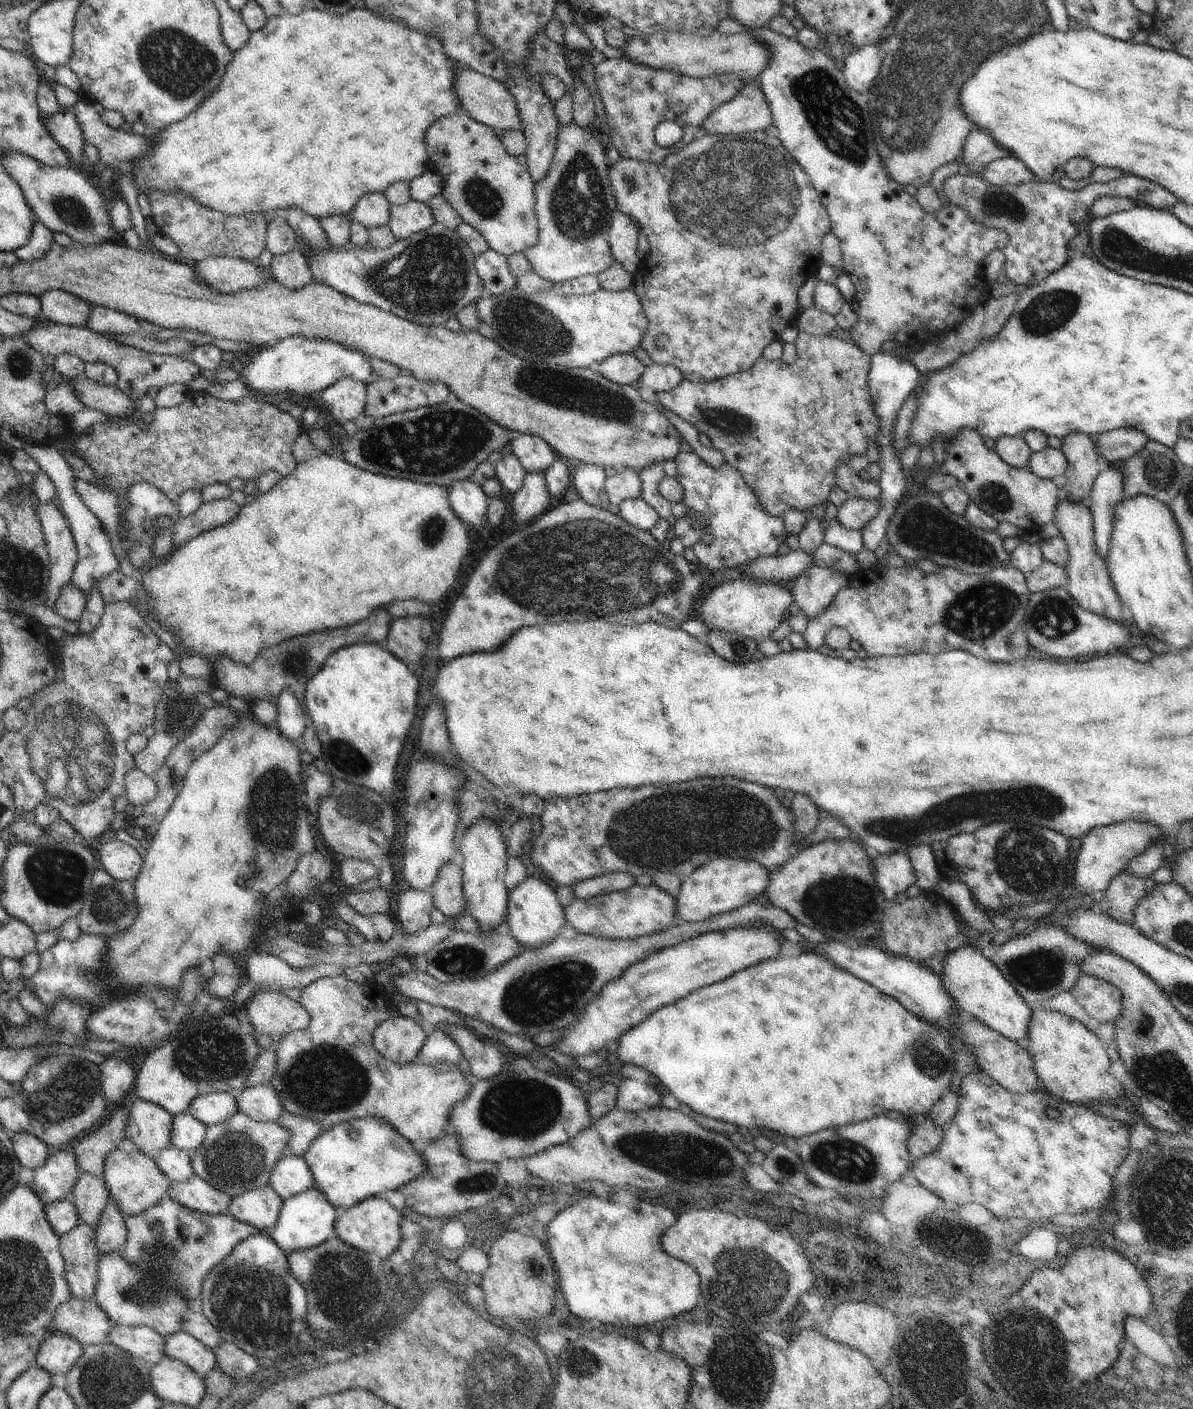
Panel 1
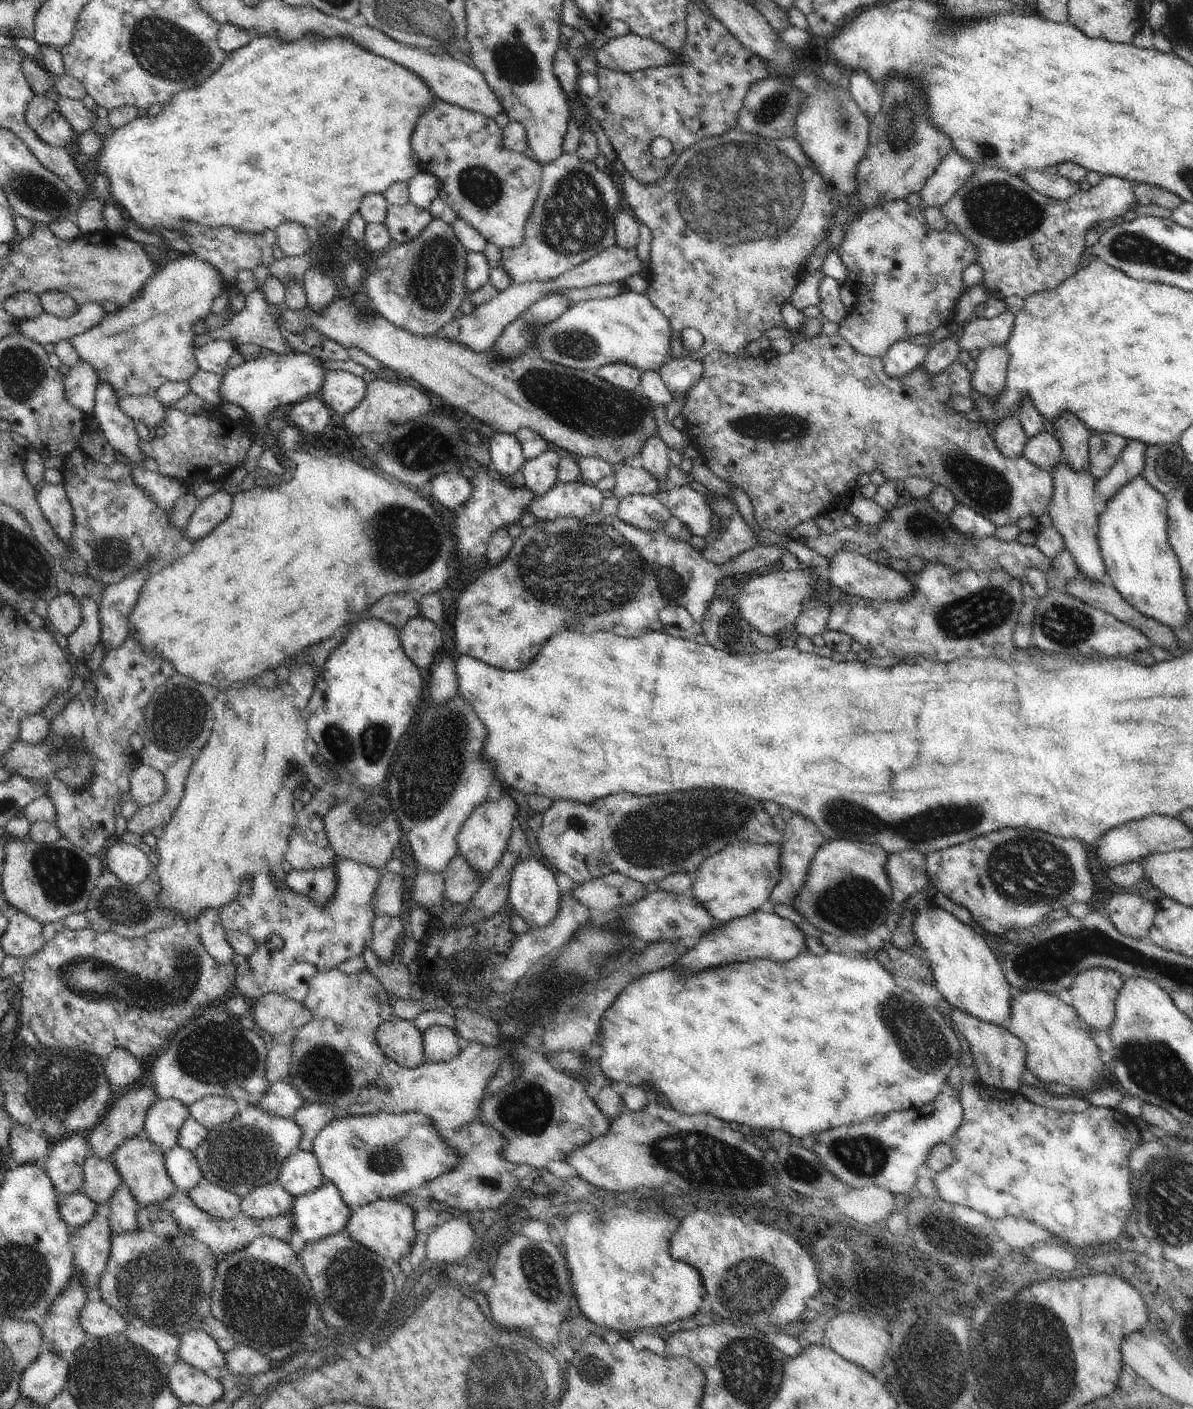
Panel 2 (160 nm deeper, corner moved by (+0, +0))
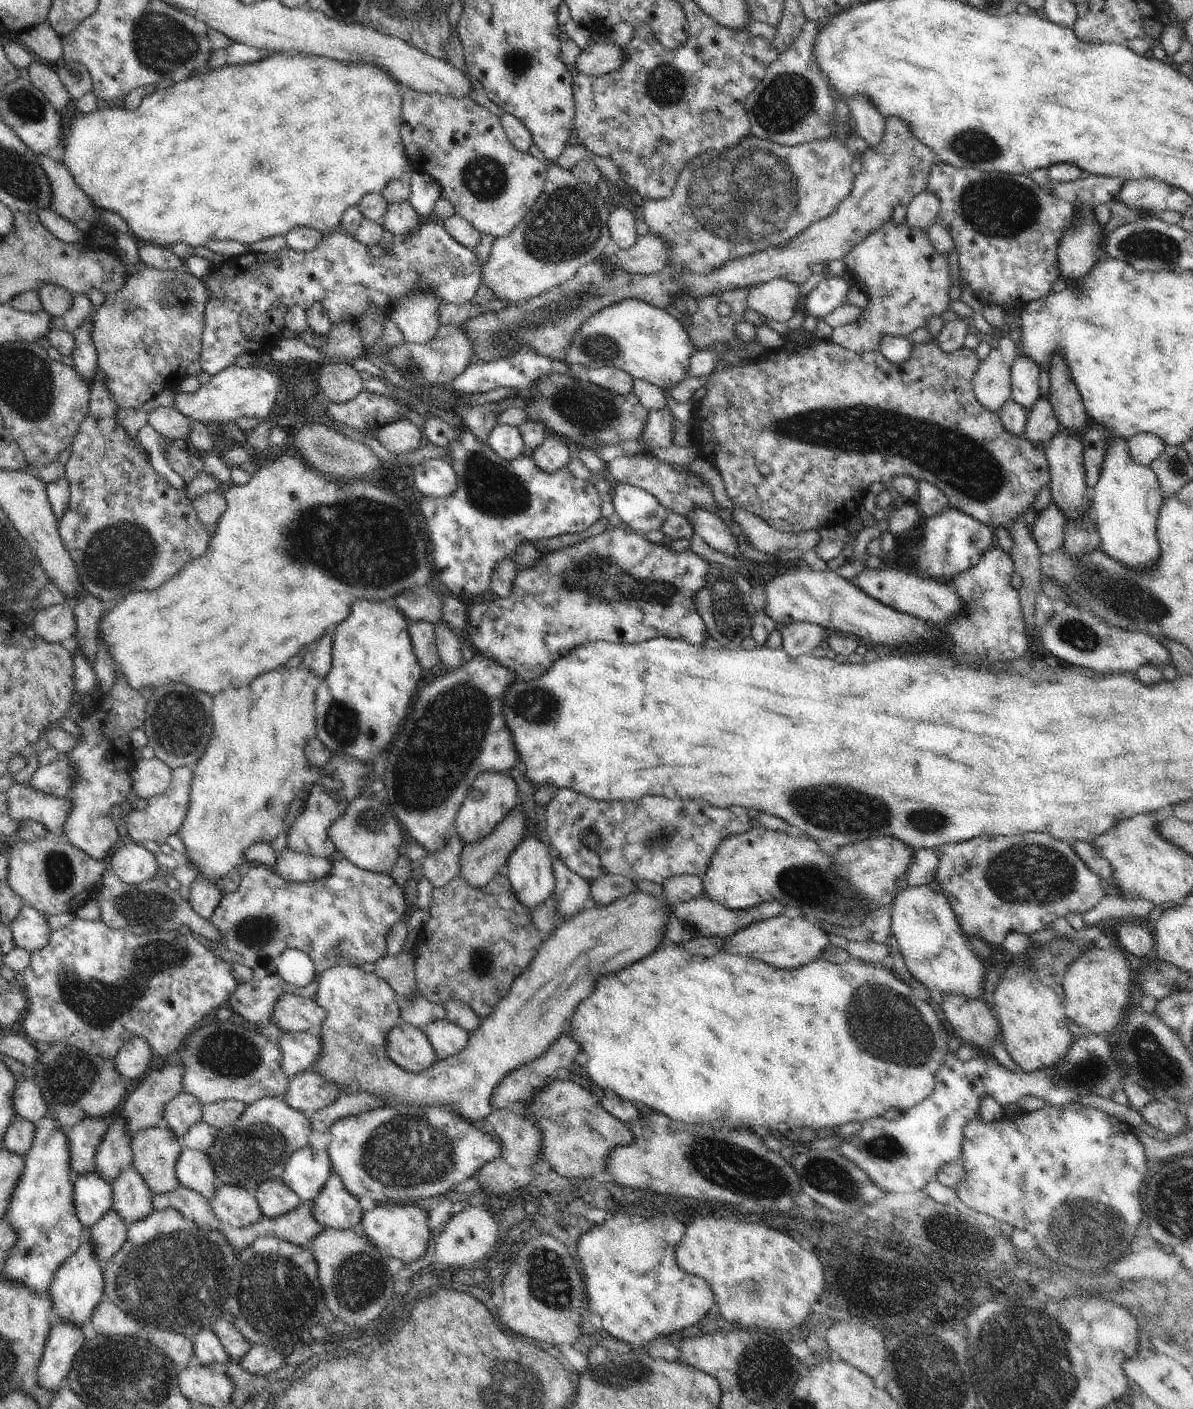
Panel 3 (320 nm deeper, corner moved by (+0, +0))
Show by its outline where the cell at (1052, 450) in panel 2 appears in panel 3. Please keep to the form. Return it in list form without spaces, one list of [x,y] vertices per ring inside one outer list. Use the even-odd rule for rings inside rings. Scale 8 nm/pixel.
[[[1040,395],[1027,414],[1024,436],[1033,443],[1050,442],[1058,432],[1059,420],[1048,397]]]

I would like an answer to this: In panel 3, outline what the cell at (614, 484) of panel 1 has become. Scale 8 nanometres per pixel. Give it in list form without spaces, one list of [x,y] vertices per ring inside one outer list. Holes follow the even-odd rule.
[[[652,452],[650,455],[640,453],[633,456],[618,456],[607,463],[606,467],[619,483],[628,483],[644,489],[655,496],[656,500],[670,513],[678,513],[690,519],[695,508],[698,507],[716,514],[717,502],[712,495],[712,488],[700,477],[694,475],[688,466],[670,464],[668,461],[658,459]]]

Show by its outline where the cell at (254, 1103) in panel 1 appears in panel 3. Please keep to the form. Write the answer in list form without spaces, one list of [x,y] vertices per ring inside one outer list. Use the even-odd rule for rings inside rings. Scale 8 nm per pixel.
[[[308,1070],[291,1079],[283,1099],[296,1110],[310,1115],[339,1098],[339,1086],[322,1073]]]

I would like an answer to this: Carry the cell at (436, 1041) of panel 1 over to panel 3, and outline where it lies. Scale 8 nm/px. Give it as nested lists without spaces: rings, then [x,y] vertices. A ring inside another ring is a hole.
[[[444,1018],[428,1023],[425,1033],[441,1061],[460,1054],[467,1045],[470,1032]]]

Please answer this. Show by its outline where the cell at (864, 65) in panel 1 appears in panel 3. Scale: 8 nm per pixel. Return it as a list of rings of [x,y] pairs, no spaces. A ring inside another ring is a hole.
[[[864,96],[851,99],[848,105],[856,137],[862,138],[868,149],[876,148],[883,139],[885,118]]]

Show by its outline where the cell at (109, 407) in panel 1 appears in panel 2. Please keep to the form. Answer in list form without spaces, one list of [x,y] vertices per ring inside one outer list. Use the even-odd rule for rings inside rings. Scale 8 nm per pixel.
[[[155,395],[126,396],[117,401],[118,408],[126,416],[145,425],[150,431],[156,430],[164,424],[167,408]]]

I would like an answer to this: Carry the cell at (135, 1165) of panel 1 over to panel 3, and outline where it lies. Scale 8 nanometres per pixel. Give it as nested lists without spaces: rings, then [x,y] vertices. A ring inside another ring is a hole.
[[[156,1125],[141,1131],[138,1131],[132,1139],[131,1149],[133,1152],[132,1167],[143,1176],[145,1183],[156,1195],[173,1191],[177,1185],[176,1163],[183,1151],[182,1139],[173,1133],[173,1130],[162,1125]]]

